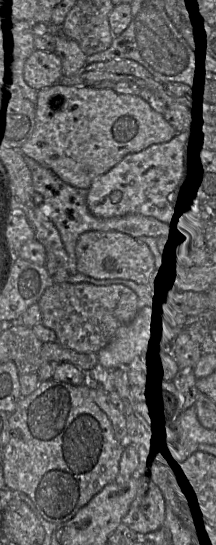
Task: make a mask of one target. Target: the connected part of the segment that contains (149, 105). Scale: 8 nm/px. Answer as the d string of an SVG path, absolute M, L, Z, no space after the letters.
M61 81L50 86L46 86L36 90L36 113L34 126L27 136L27 138L20 144L21 151L25 156L25 161L30 169L32 183L35 192L38 195L38 205L42 213L48 217L56 226L62 239L64 248L68 255L68 272L70 275L74 275L78 272L77 270L77 259L75 253L75 247L78 237L87 231L119 231L125 234L130 234L134 238L139 238L142 232L137 232L137 225L135 225L135 216L130 214L123 217L112 217L112 218L99 218L94 216L88 209L87 206L87 193L92 181L108 172L111 168L117 165L125 156L129 154L135 154L142 152L151 145L166 143L175 136L175 129L165 120L162 115L161 109L157 107L152 101L149 101L145 97L133 94L121 94L116 92L113 88L100 89L95 86L86 85L67 85Z

